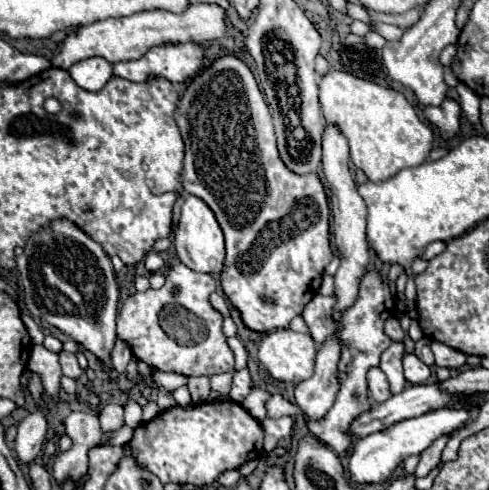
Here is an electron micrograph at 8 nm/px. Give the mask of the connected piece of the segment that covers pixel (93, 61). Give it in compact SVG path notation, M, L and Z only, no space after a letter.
M91 57L91 59L71 65L69 75L73 77L73 81L79 87L83 87L87 91L101 91L103 85L111 79L113 67L103 57Z

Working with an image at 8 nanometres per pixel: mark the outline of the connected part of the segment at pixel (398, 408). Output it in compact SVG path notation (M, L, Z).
M435 383L409 385L399 395L393 395L383 403L371 405L367 411L363 411L359 417L351 421L349 429L355 439L361 439L375 431L387 429L393 423L423 415L449 403L451 395L447 391L441 391Z

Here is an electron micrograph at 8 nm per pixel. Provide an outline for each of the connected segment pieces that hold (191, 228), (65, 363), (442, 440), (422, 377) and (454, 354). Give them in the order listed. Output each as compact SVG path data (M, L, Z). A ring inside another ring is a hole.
M189 195L181 207L181 219L175 229L175 251L183 265L193 271L221 271L225 261L223 231L213 215L213 211L195 195Z
M61 351L59 353L59 363L61 363L61 369L63 369L63 375L67 377L73 377L73 379L79 379L83 369L79 367L77 363L77 357L73 353L67 353L67 351Z
M447 435L439 437L429 449L425 449L421 453L421 459L419 459L419 465L417 465L415 473L431 473L433 467L437 467L441 463L441 451L443 451L445 443L447 443Z
M413 353L403 357L403 371L409 383L425 383L431 377L431 369Z
M431 341L431 351L435 355L435 365L437 367L463 367L465 361L467 361L467 355L463 355L461 351L455 351L453 347L447 347L445 343L439 343L439 341Z

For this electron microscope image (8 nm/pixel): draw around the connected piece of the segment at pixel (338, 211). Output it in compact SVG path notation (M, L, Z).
M325 123L323 129L323 175L325 175L325 187L331 203L331 213L333 213L333 237L335 245L339 251L341 265L335 273L335 307L333 307L333 321L337 327L341 327L341 313L347 311L357 299L359 293L359 283L363 275L367 273L367 263L369 263L369 245L365 239L365 227L367 227L367 207L357 193L357 183L349 171L349 145L345 135L335 127L333 123Z

